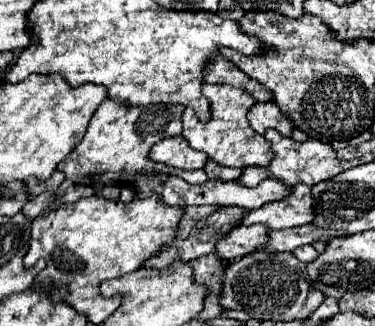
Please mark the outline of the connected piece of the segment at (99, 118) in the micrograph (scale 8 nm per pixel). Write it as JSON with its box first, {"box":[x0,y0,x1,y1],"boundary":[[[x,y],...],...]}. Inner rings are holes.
{"box":[57,99,207,197],"boundary":[[[105,99],[101,107],[95,111],[87,133],[83,141],[69,153],[65,161],[57,165],[65,173],[67,179],[71,179],[75,185],[93,185],[101,189],[105,183],[101,183],[103,173],[115,173],[113,181],[107,181],[111,185],[123,185],[129,183],[137,189],[139,197],[147,197],[151,191],[161,193],[163,189],[163,175],[179,175],[189,183],[203,183],[207,181],[205,171],[179,171],[175,167],[167,167],[163,163],[157,163],[149,159],[149,149],[167,137],[181,135],[181,115],[185,111],[185,105],[165,105],[157,103],[151,107],[127,107],[125,103],[115,103],[111,99]]]}

